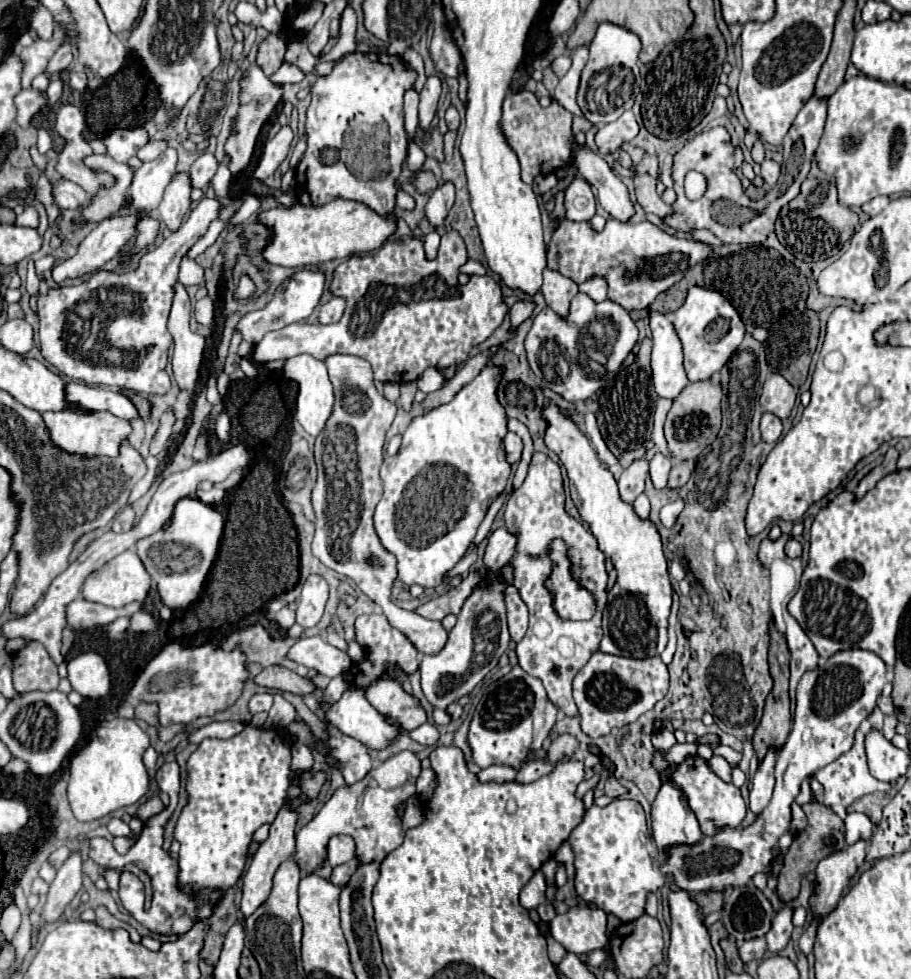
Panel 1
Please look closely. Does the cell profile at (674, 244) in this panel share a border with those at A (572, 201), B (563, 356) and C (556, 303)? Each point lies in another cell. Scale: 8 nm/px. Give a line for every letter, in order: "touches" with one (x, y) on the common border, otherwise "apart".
A: touches (576, 221)
B: touches (619, 304)
C: touches (562, 274)

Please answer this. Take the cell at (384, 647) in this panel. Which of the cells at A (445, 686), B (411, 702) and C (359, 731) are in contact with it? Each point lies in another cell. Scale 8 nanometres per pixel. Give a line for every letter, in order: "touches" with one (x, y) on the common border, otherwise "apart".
A: touches (420, 662)
B: touches (372, 684)
C: touches (356, 688)

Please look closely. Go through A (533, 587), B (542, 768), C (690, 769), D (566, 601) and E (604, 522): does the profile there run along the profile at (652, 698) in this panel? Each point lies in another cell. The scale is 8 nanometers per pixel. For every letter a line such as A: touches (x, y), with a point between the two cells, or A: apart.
A: touches (572, 680)
B: apart
C: apart
D: apart
E: touches (627, 656)

